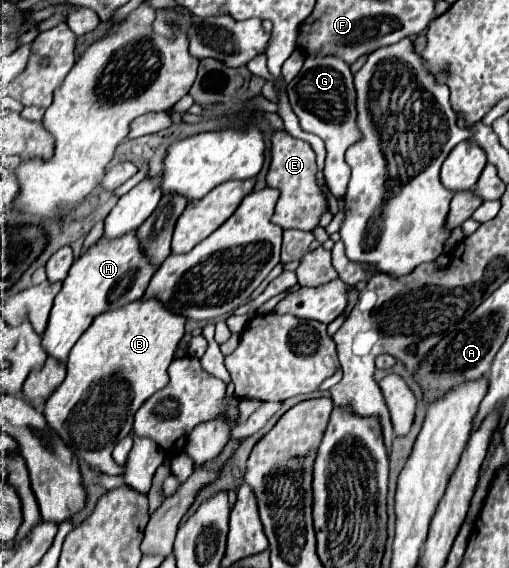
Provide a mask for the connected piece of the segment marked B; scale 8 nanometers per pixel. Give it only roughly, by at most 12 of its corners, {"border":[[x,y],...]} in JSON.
{"border":[[98,315],[44,417],[90,467],[168,385],[184,317]]}

